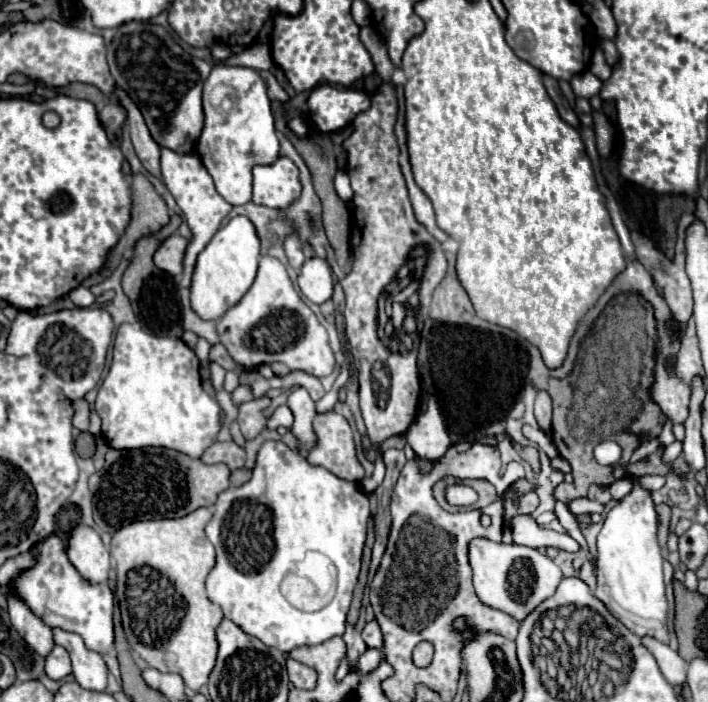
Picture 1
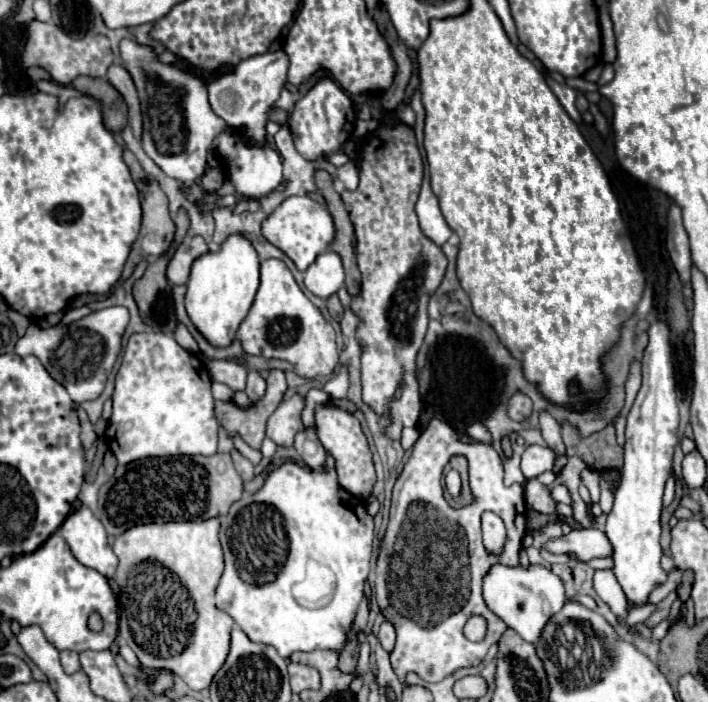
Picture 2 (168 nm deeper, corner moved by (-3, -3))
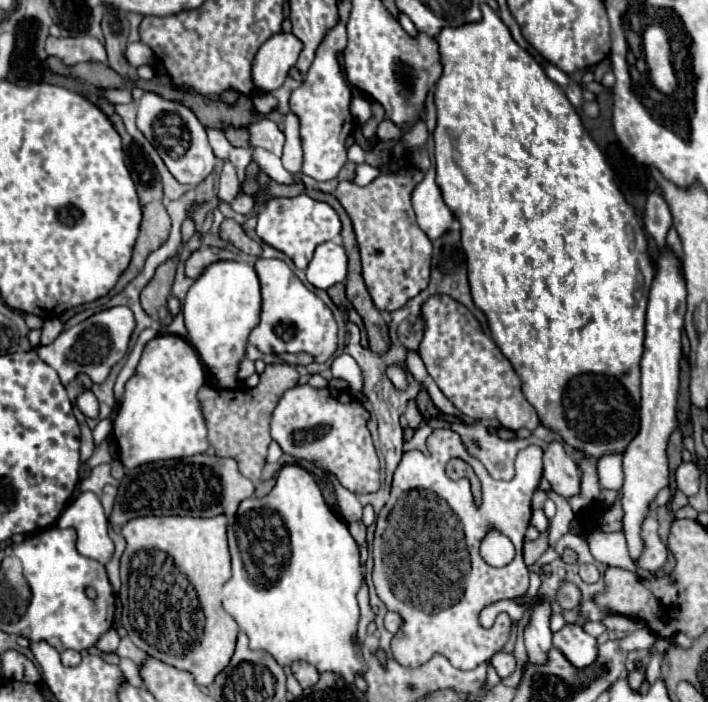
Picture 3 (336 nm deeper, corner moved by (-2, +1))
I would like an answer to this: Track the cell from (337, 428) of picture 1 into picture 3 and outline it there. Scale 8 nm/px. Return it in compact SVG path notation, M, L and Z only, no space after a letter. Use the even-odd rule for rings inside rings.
M297 385L281 397L273 411L271 437L279 443L285 455L299 461L311 461L323 473L335 475L337 481L351 493L375 493L381 485L379 459L367 421L369 411L349 393L331 387L315 389L311 385Z

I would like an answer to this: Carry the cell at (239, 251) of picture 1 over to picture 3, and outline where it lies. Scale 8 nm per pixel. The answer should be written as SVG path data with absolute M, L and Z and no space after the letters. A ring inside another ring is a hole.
M217 261L191 285L183 303L183 317L189 343L197 349L209 373L217 379L219 387L235 389L239 363L245 359L247 339L255 325L259 325L261 291L259 279L251 265L245 261Z

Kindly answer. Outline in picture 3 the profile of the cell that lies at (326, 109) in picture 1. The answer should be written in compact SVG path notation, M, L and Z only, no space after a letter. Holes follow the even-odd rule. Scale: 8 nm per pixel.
M335 25L327 31L315 51L315 59L299 89L291 95L291 111L301 119L301 143L303 143L303 173L315 181L335 179L339 169L347 161L345 139L351 133L355 121L349 111L351 89L341 73L339 55L347 45L345 25Z

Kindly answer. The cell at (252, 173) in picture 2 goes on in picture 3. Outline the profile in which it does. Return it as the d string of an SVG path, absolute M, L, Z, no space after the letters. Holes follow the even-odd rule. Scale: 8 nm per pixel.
M275 33L257 51L253 81L261 91L275 91L283 85L289 69L297 63L303 43L293 33Z

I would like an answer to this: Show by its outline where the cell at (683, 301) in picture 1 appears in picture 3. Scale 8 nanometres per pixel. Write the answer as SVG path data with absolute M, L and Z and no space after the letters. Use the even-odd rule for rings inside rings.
M651 193L647 197L647 205L645 205L645 213L643 213L643 223L645 223L647 233L655 239L655 243L659 247L665 247L667 229L673 225L673 219L671 219L671 211L669 211L665 199L659 193Z

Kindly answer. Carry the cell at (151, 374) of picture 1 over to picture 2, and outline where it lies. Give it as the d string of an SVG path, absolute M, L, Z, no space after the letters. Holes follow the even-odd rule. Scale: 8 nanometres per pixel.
M136 333L128 339L112 393L112 417L106 443L118 463L144 457L214 455L218 419L210 393L210 375L204 363L182 349L172 335Z

